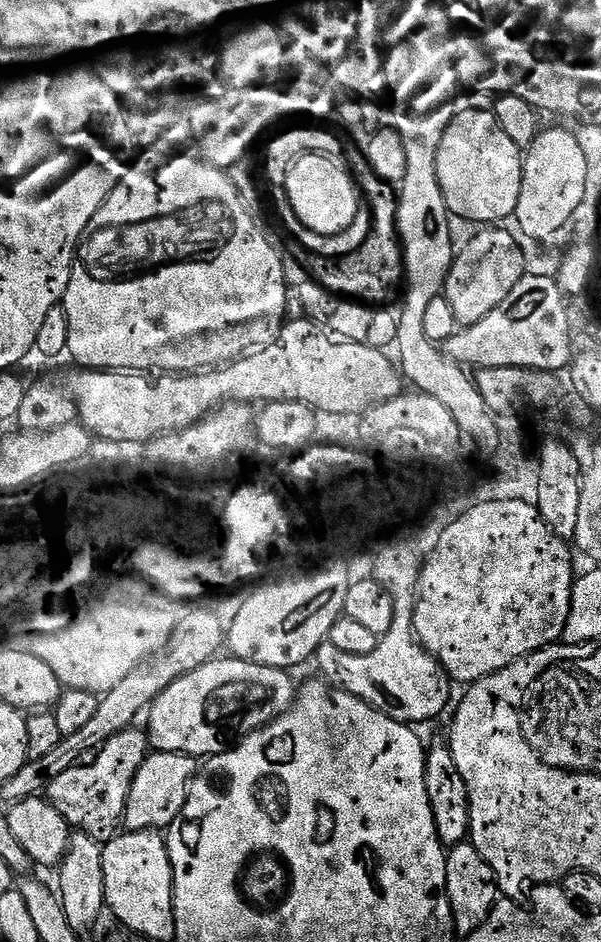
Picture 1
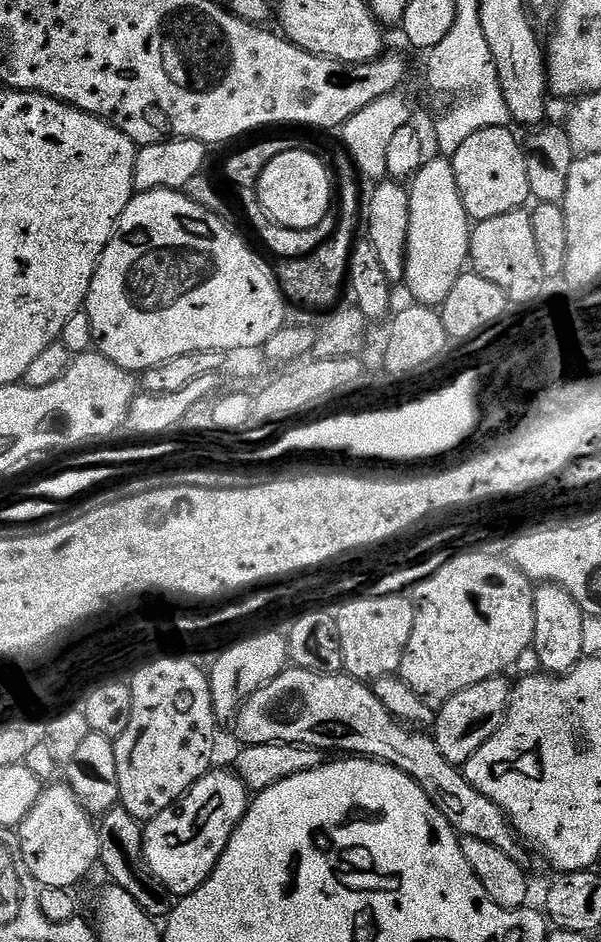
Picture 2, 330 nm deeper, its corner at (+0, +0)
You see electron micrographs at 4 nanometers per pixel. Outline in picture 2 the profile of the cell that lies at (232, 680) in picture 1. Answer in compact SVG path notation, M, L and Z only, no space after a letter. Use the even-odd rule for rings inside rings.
M289 666L279 672L269 684L263 684L257 692L253 692L243 704L240 705L234 716L236 736L241 745L249 744L299 744L306 748L341 748L341 753L355 754L373 760L382 760L385 764L393 764L395 768L402 769L405 774L412 776L422 786L422 790L434 802L434 806L450 822L461 837L482 838L482 842L490 842L500 850L511 856L519 853L522 840L508 823L507 816L486 794L474 787L464 777L463 771L457 765L451 764L441 754L431 735L420 730L409 730L401 721L378 702L371 687L363 680L355 680L347 674L333 674L321 672L310 668L297 668Z

